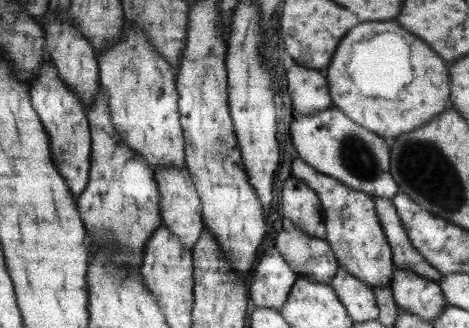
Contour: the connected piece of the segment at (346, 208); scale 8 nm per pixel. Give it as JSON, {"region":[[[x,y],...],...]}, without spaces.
{"region":[[[298,156],[290,164],[289,175],[303,181],[317,195],[324,217],[325,241],[333,251],[338,268],[371,288],[388,286],[395,268],[390,246],[385,240],[374,209],[374,197],[345,187],[339,181],[317,172]]]}

